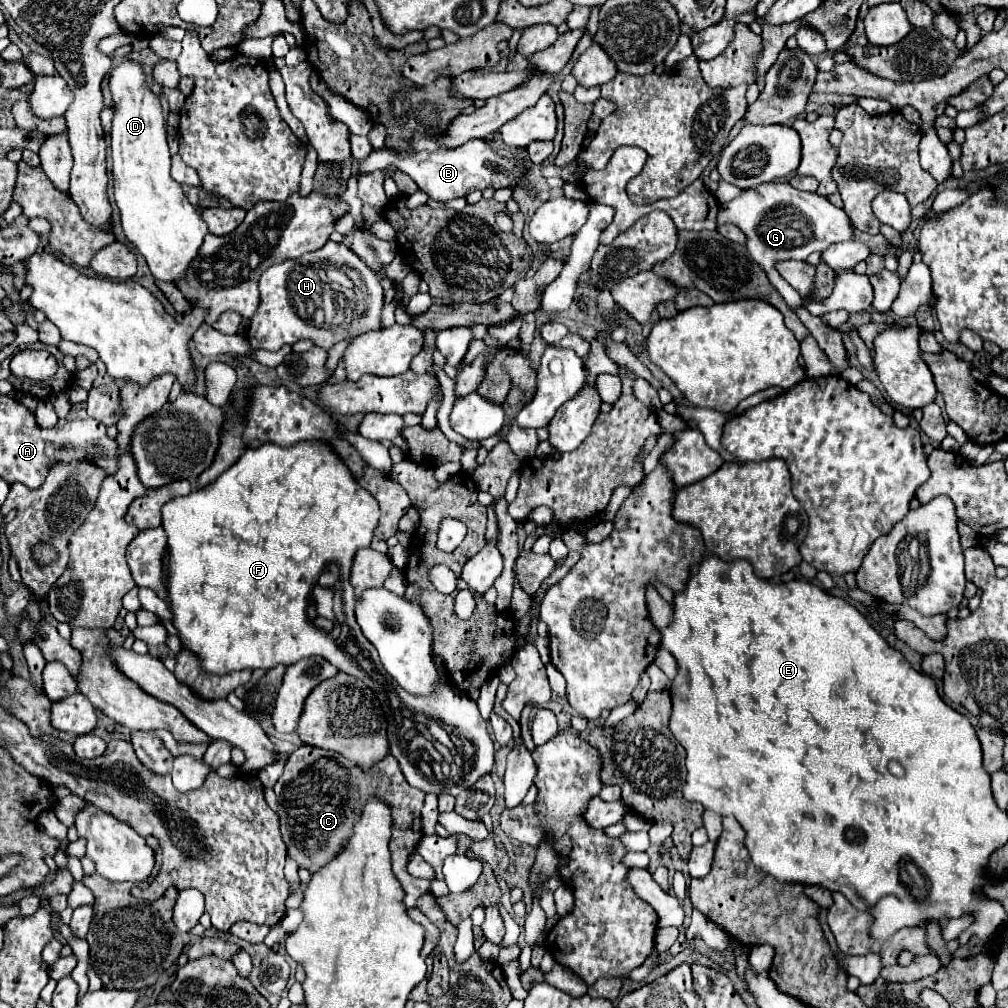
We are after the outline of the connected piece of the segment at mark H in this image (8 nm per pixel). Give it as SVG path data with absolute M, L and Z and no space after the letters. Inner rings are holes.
M329 241L319 251L269 267L261 275L259 291L261 291L261 303L257 313L251 317L251 327L247 333L247 341L251 343L253 349L277 351L285 343L293 345L299 339L313 339L319 347L331 349L337 341L343 339L343 335L353 337L353 335L361 335L381 327L379 321L381 321L381 309L383 309L383 289L379 285L379 279L365 261L361 261L355 253L351 253L351 247L345 243ZM325 299L327 303L333 303L331 319L329 319L329 307L325 307Z

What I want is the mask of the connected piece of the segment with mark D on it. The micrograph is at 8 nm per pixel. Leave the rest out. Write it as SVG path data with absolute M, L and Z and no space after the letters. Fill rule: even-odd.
M123 61L111 71L109 89L115 101L111 129L111 157L115 203L121 211L121 225L127 241L145 257L157 281L181 283L191 261L199 255L207 225L199 211L187 201L181 185L171 179L171 155L165 135L165 119L159 99L145 83L143 67L137 61Z

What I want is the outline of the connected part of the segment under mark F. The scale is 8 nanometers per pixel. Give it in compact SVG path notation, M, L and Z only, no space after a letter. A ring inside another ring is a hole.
M319 439L299 441L293 447L265 443L257 449L247 449L215 483L163 505L163 529L167 533L167 551L171 553L169 599L183 647L201 657L203 669L219 675L257 667L271 669L279 663L293 665L303 657L323 655L341 671L365 681L365 685L371 681L371 675L357 661L359 657L369 659L375 671L383 675L385 685L387 681L393 683L383 673L383 665L379 665L377 649L371 647L355 621L355 595L349 585L355 553L371 545L379 515L375 497L357 483L335 449ZM329 563L341 565L343 611L349 627L347 639L331 637L327 631L315 627L307 615L307 591L313 591Z

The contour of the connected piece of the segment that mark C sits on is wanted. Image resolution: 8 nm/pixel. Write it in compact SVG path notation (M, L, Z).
M301 745L289 755L283 775L273 789L279 801L283 843L287 845L289 857L295 859L299 867L309 873L319 871L343 849L343 845L347 845L353 835L353 825L361 817L361 807L369 799L381 799L391 809L393 817L393 837L389 847L393 855L393 875L405 891L405 907L415 907L417 897L429 891L429 881L415 879L407 873L409 857L423 837L421 807L425 793L407 783L399 763L381 763L381 771L361 771L355 763L343 765L319 747Z

